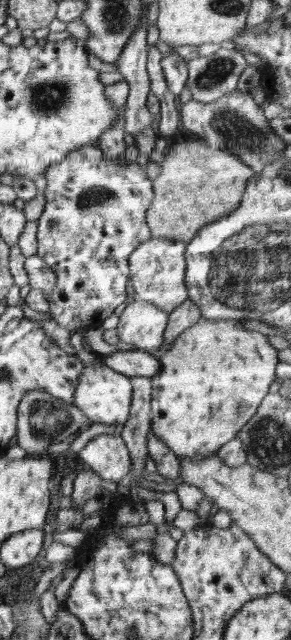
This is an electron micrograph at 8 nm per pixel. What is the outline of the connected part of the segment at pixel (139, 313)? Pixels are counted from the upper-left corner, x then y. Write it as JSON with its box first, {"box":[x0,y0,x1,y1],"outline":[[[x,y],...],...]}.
{"box":[116,298,169,355],"outline":[[[137,298],[119,316],[116,328],[119,341],[159,355],[167,347],[163,335],[168,318],[169,314],[159,307]]]}

